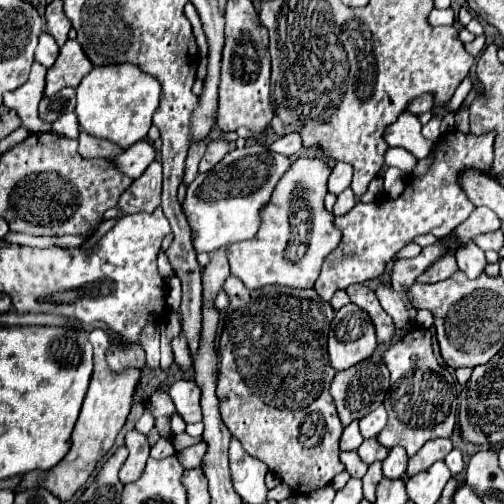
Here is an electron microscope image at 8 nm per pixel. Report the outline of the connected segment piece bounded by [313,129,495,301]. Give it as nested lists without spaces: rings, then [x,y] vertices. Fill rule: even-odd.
[[[457,129],[445,133],[437,141],[431,153],[431,165],[425,175],[411,175],[405,183],[403,193],[397,199],[379,197],[373,203],[359,203],[349,213],[335,217],[335,225],[343,231],[343,237],[335,251],[331,251],[323,263],[321,275],[315,281],[313,289],[325,299],[331,301],[337,289],[347,289],[355,283],[365,283],[383,275],[385,265],[391,257],[411,243],[417,235],[433,233],[435,237],[449,235],[457,225],[461,225],[471,211],[473,203],[467,199],[463,187],[459,187],[459,173],[477,169],[487,171],[493,163],[493,139],[495,131],[473,135],[461,133]]]

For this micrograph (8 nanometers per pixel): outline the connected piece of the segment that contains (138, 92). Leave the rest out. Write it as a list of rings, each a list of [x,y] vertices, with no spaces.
[[[131,63],[93,67],[76,88],[77,104],[75,113],[79,125],[93,137],[109,139],[121,149],[129,149],[133,143],[147,137],[151,127],[151,115],[159,105],[161,83],[143,75]]]

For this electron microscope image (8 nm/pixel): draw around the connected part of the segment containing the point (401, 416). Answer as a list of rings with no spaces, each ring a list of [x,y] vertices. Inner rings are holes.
[[[415,327],[405,333],[405,337],[393,341],[385,349],[385,365],[391,373],[391,387],[387,399],[383,401],[389,423],[377,435],[377,441],[387,449],[401,445],[409,457],[413,457],[425,441],[437,437],[451,437],[455,419],[457,419],[457,393],[455,393],[455,375],[453,371],[441,367],[433,355],[431,333],[423,327]],[[411,355],[417,355],[419,361],[413,363]]]

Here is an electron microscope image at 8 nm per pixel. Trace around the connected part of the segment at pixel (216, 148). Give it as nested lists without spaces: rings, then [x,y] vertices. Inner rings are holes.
[[[223,139],[209,141],[207,149],[205,149],[205,155],[199,161],[199,173],[209,171],[211,167],[215,167],[227,155],[227,151],[229,151],[229,143],[227,141],[223,141]]]

